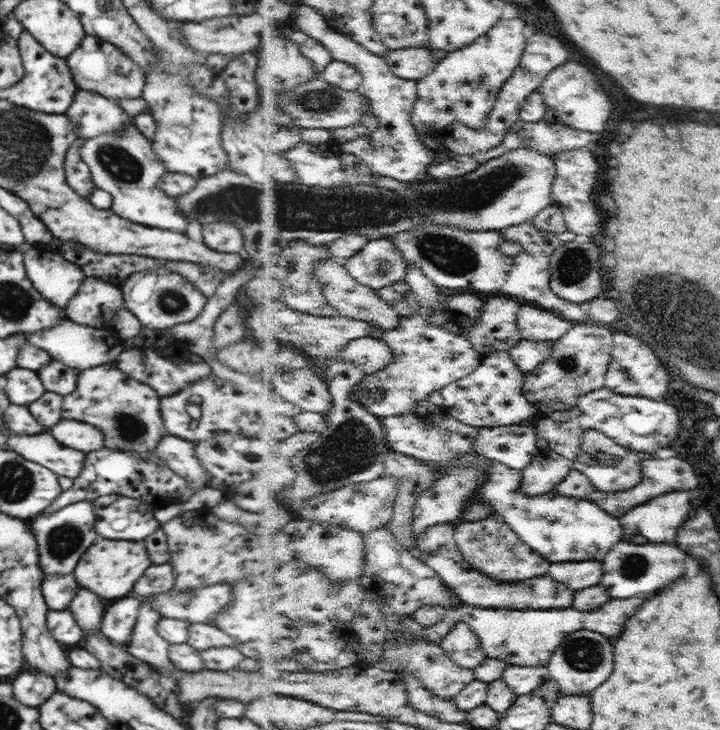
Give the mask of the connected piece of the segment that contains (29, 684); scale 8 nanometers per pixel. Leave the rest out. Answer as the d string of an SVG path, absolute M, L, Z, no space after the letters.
M25 668L10 683L16 700L30 708L39 708L56 692L55 679L36 669Z

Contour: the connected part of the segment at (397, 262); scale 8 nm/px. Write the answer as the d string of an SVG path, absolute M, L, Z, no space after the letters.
M384 237L372 240L346 265L358 282L379 291L394 282L406 280L410 264L398 245Z

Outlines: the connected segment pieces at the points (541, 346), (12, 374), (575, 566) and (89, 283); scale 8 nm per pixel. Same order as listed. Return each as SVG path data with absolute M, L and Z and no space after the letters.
M522 339L512 349L513 359L524 372L532 372L540 368L554 352L556 341L533 341Z
M14 368L6 375L4 392L12 404L29 406L44 394L45 388L36 371Z
M597 560L560 562L554 564L554 570L550 574L560 582L566 582L574 590L584 590L584 588L598 586L604 581L604 564Z
M85 277L80 290L66 304L64 315L82 326L104 329L124 304L119 287L96 277Z

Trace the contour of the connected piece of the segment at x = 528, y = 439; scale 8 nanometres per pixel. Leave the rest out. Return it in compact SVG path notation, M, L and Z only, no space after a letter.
M532 424L482 428L476 450L490 460L526 470L540 453L538 435L537 427Z

